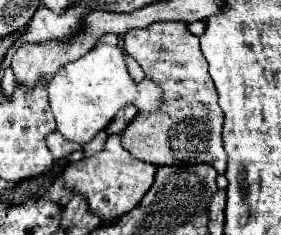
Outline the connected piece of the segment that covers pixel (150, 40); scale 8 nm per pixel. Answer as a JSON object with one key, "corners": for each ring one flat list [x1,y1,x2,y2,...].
{"corners":[[153,23,143,29,131,29,125,35,125,51,141,65,147,77,163,87,163,107,159,113,139,113,121,133,123,147,137,159,151,163,151,165,197,165,209,163,219,173,225,173,227,153,223,149,221,131,223,131,223,111,217,105,217,91,207,73,207,61,201,55,199,39,191,35,185,23]]}

